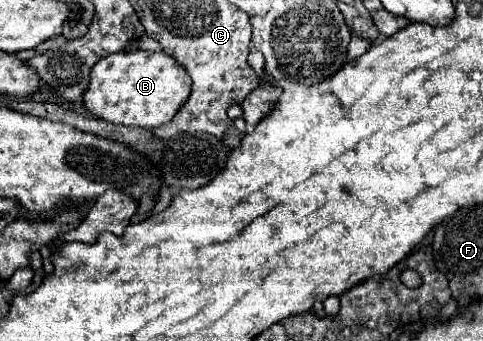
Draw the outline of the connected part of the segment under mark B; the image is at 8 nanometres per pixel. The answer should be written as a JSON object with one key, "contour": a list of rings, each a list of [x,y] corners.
{"contour":[[[135,50],[117,52],[99,60],[91,70],[91,82],[83,94],[87,110],[111,124],[157,128],[169,122],[191,94],[187,70],[167,52]]]}

